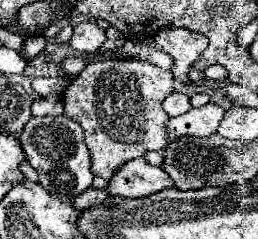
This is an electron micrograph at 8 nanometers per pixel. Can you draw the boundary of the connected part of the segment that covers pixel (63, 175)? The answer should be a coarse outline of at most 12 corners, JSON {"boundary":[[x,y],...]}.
{"boundary":[[32,117],[20,135],[40,185],[74,199],[92,185],[82,127]]}

